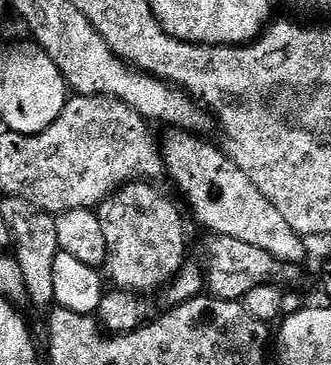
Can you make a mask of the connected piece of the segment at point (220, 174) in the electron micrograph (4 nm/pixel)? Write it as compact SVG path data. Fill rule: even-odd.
M179 128L169 129L167 133L168 135L162 138L162 153L167 177L169 179L172 177L173 184L180 189L181 196L188 201L188 206L192 209L198 225L205 226L208 234L234 236L234 240L254 244L254 248L263 248L278 260L300 264L308 254L307 248L304 247L307 246L305 239L296 234L294 228L290 228L290 224L286 224L282 212L278 212L278 208L274 208L274 204L270 204L270 200L266 200L266 196L258 192L254 180L250 180L250 176L246 176L246 172L242 172L242 168L238 168L238 164L234 164L234 160L228 157L219 145L211 146L210 143L200 139L203 137Z

